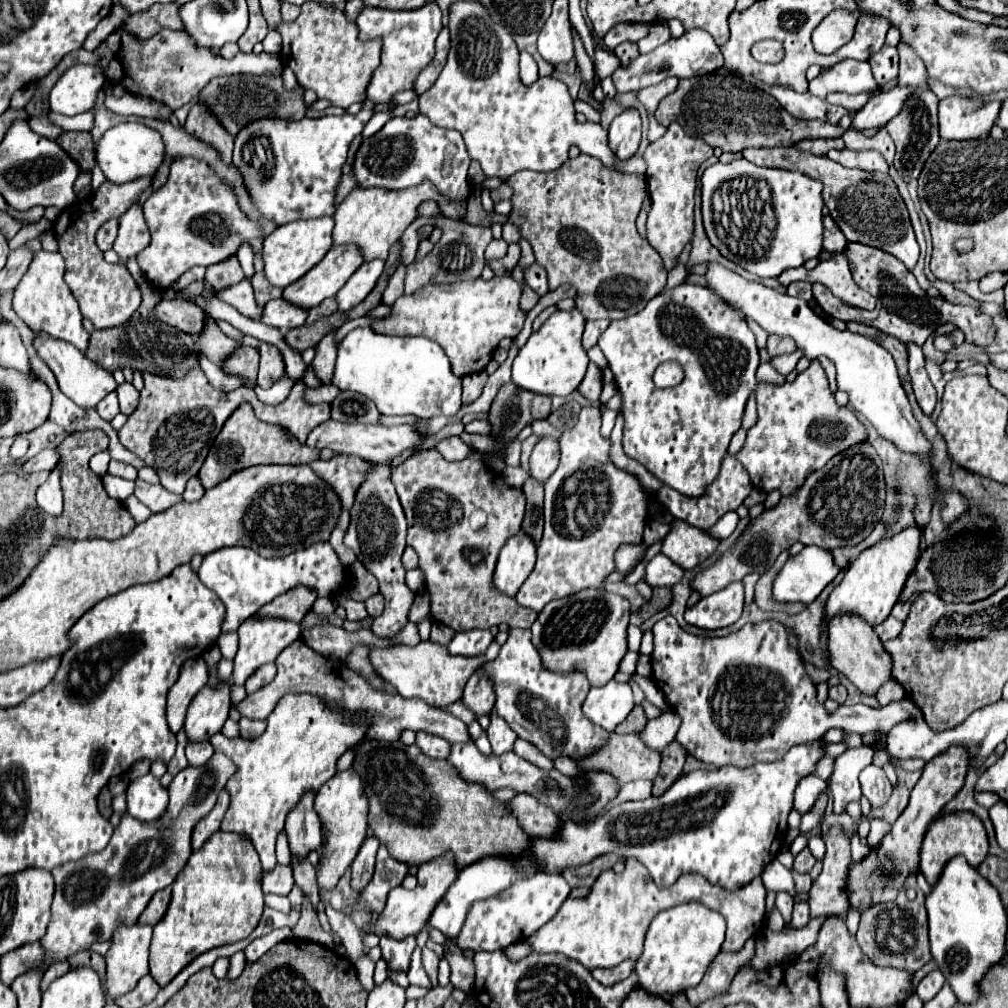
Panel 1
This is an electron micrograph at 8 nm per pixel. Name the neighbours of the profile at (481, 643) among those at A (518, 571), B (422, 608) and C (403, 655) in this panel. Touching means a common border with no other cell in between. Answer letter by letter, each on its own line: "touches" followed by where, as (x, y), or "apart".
A: apart
B: apart
C: touches (467, 656)

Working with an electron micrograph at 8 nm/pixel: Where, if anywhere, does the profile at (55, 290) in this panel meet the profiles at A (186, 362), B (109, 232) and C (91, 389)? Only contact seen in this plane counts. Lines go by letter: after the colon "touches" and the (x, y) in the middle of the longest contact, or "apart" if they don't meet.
A: touches (88, 344)
B: apart
C: touches (63, 341)

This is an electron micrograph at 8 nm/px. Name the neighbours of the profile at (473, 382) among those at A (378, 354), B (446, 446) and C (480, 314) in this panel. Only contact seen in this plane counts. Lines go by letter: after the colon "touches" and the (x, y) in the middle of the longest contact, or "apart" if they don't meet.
A: touches (461, 392)
B: apart
C: touches (473, 372)

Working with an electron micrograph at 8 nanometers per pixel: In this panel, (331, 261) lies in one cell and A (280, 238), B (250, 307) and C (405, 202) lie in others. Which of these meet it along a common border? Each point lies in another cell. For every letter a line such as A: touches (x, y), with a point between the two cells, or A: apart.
A: touches (310, 269)
B: apart
C: touches (352, 244)

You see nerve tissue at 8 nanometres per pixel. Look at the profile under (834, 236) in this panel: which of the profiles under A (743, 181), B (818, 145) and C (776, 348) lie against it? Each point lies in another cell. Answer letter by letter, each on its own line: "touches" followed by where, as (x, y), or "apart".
A: touches (822, 233)
B: apart
C: apart

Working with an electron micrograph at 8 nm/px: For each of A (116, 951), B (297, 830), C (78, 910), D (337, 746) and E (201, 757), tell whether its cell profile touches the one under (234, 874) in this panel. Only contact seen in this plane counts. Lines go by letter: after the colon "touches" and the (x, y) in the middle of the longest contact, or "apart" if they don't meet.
A: touches (149, 950)
B: apart
C: touches (178, 875)
D: touches (250, 840)
E: apart

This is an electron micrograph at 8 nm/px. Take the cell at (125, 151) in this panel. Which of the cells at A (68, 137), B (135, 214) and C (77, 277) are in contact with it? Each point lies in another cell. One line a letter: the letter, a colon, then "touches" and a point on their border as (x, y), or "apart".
A: touches (94, 153)
B: apart
C: touches (130, 181)

